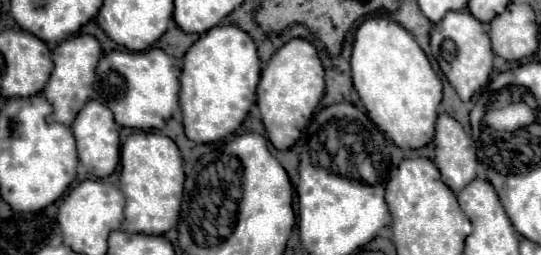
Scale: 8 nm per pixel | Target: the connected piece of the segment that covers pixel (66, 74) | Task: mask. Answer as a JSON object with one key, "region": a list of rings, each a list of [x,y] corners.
{"region":[[[74,35],[68,41],[62,41],[52,51],[54,69],[52,69],[52,75],[50,75],[50,79],[48,79],[42,95],[54,107],[52,117],[56,117],[56,121],[60,121],[64,125],[70,125],[74,121],[76,113],[90,99],[92,85],[94,85],[94,79],[96,79],[96,63],[98,63],[100,55],[102,55],[100,43],[92,35]]]}

